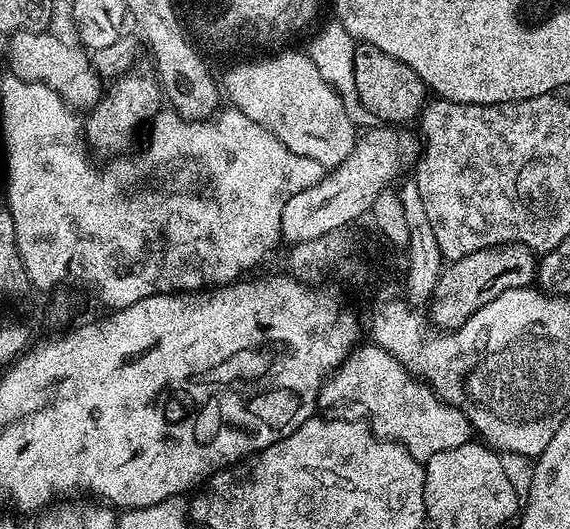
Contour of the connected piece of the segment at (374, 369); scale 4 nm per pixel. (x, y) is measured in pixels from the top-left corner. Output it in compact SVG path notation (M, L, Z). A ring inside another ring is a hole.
M362 343L350 350L342 364L326 378L320 401L323 406L333 401L359 401L366 408L368 424L377 436L399 442L423 463L436 451L460 447L472 437L472 426L461 409L446 404L429 385L407 373L389 353L373 343Z

